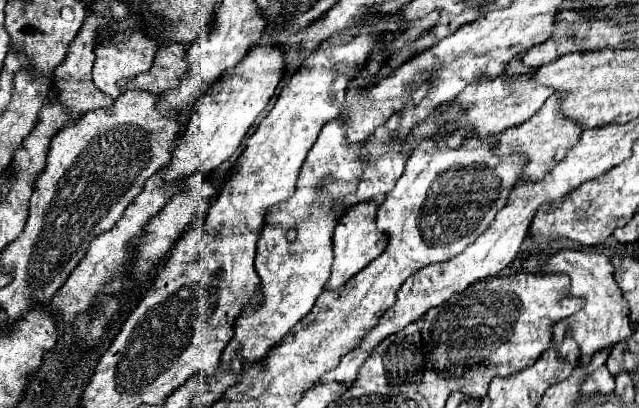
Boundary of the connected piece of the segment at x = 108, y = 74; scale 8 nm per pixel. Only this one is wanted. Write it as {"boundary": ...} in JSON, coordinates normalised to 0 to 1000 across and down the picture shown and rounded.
{"boundary":[[[221,76],[180,86],[180,91],[167,96],[167,110],[161,105],[161,110],[152,115],[152,130],[149,130],[152,145],[149,145],[149,159],[146,159],[146,203],[152,208],[152,218],[158,228],[171,233],[174,243],[183,243],[189,233],[189,218],[186,218],[183,203],[189,194],[208,194],[211,184],[233,174],[236,159],[239,159],[243,130],[246,130],[246,105]]]}

